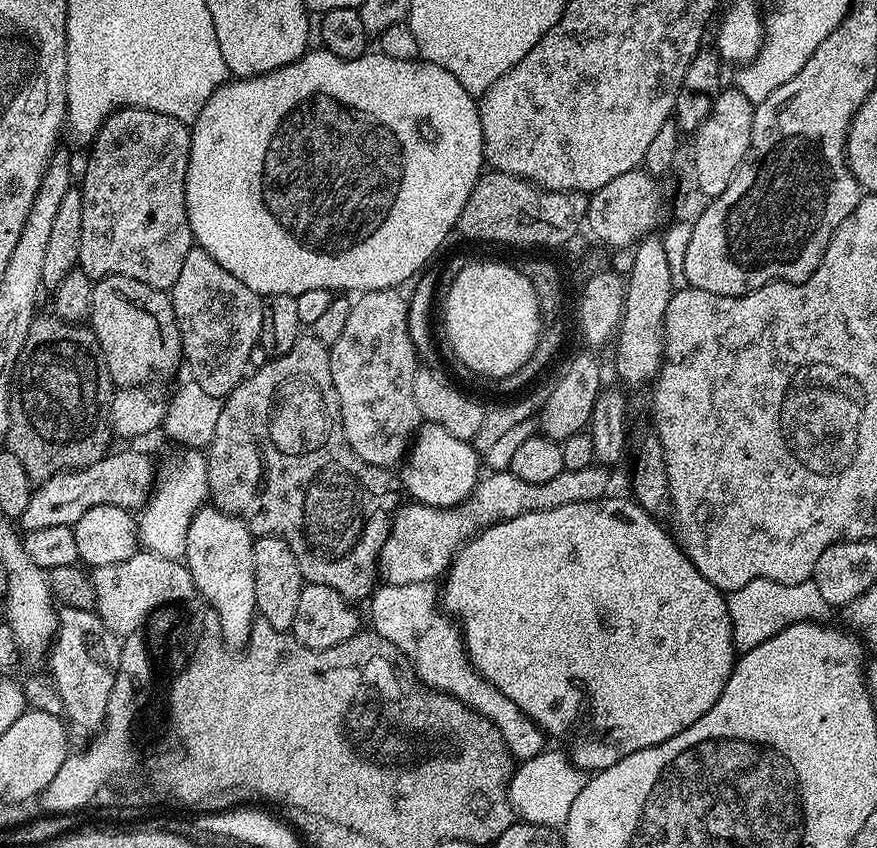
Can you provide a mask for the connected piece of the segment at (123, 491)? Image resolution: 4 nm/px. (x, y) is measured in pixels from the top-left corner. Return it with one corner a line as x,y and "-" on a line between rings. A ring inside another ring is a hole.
116,452
103,456
85,468
72,472
59,472
49,480
37,483
26,510
18,518
24,532
42,530
45,526
66,526
72,528
94,506
118,506
129,510
140,510
152,493
157,469
144,452

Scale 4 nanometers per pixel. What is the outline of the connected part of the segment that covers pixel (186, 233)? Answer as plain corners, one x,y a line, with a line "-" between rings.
120,106
106,117
104,124
90,141
88,165
84,168
84,184
79,185
82,194
82,238
80,239
79,271
92,277
93,281
103,280
105,276
125,276
134,278
138,282
146,282
146,286
171,290
174,282
178,282
178,273
182,270
182,261
194,246
190,218
186,214
186,170
190,158
190,142
192,134
189,125
178,122
178,118
170,118
170,114
158,114
154,110
129,108

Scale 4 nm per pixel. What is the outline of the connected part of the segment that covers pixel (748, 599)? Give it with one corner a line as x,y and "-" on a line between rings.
769,580
746,582
738,590
727,593
728,617
732,623
732,646
737,653
754,650
754,646
762,646
766,638
774,638
786,626
794,626
798,622
824,622
829,619
830,606
826,598
818,591
813,580
797,584
783,584

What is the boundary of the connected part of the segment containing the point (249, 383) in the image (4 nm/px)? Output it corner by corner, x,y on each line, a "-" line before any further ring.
311,334
301,335
290,350
281,356
273,356
256,373
245,375
244,379
236,385
229,396
223,397
218,414
218,427
214,430
214,438
208,444
206,457
209,470
208,495
211,503
222,511
238,516
252,531
253,537
280,536
294,550
294,558
298,558
300,573
309,584
321,584
330,586
330,590
338,590
349,602
356,600
367,601
371,597
378,584
378,561
380,551
388,537
388,531
392,528
392,517
402,503
402,484
399,479
392,477
391,467
383,468
354,454
350,442
346,442
346,434
342,426
342,410
338,402
338,394
334,390
334,378
330,374
330,348
323,344
317,336

